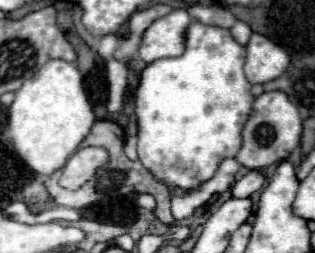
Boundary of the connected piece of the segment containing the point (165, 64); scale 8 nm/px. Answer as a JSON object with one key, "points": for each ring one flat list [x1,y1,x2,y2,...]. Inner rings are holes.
{"points":[[192,21,190,29,186,29,182,55,152,61,140,71,132,99,138,123,138,159,144,169,166,187,170,197,174,197,176,189,190,193,210,181,220,163,228,157,236,157,242,147,242,125,246,125,254,103,252,83,244,75,244,63,246,47,232,37,230,29]]}

